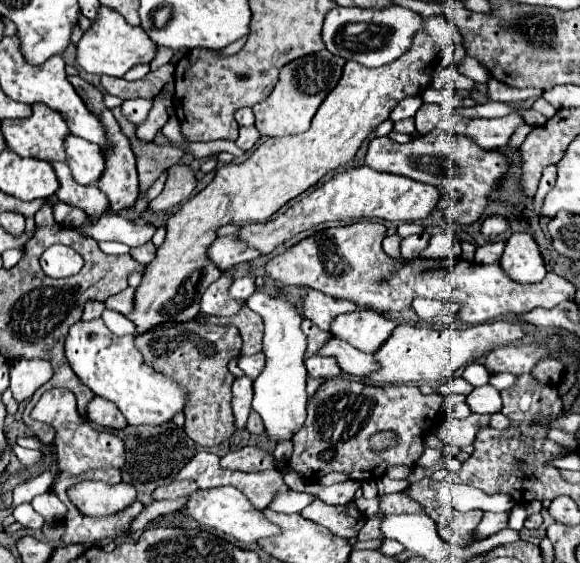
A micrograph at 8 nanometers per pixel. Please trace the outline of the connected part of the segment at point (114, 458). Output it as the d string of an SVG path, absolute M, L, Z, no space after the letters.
M51 389L45 391L31 417L55 427L55 449L59 457L59 469L67 473L85 473L87 469L101 469L101 467L121 467L123 465L123 443L107 429L95 429L89 421L79 417L75 395L67 393L67 389Z

